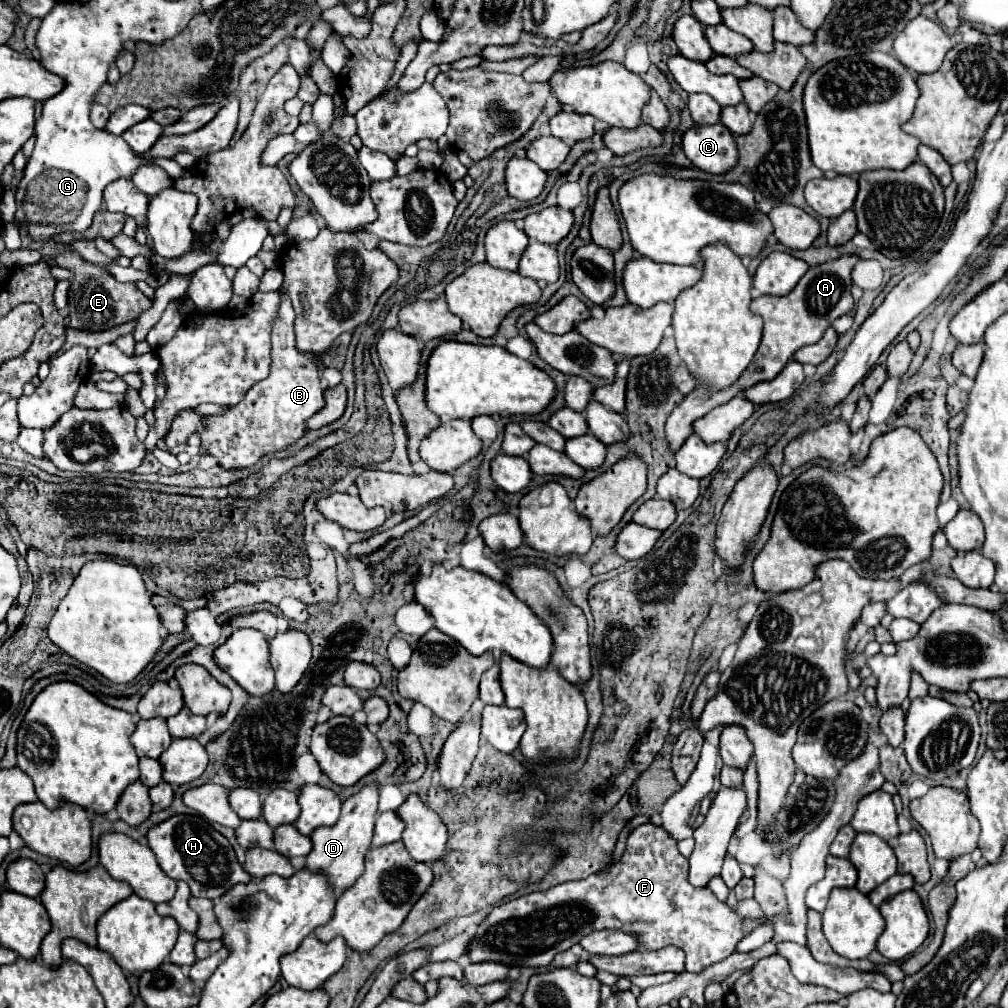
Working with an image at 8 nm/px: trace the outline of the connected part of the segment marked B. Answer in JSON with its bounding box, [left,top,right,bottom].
[200,298,324,468]

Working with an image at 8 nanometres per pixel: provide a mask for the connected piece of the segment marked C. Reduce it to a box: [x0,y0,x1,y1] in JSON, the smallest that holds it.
[682,124,738,174]

